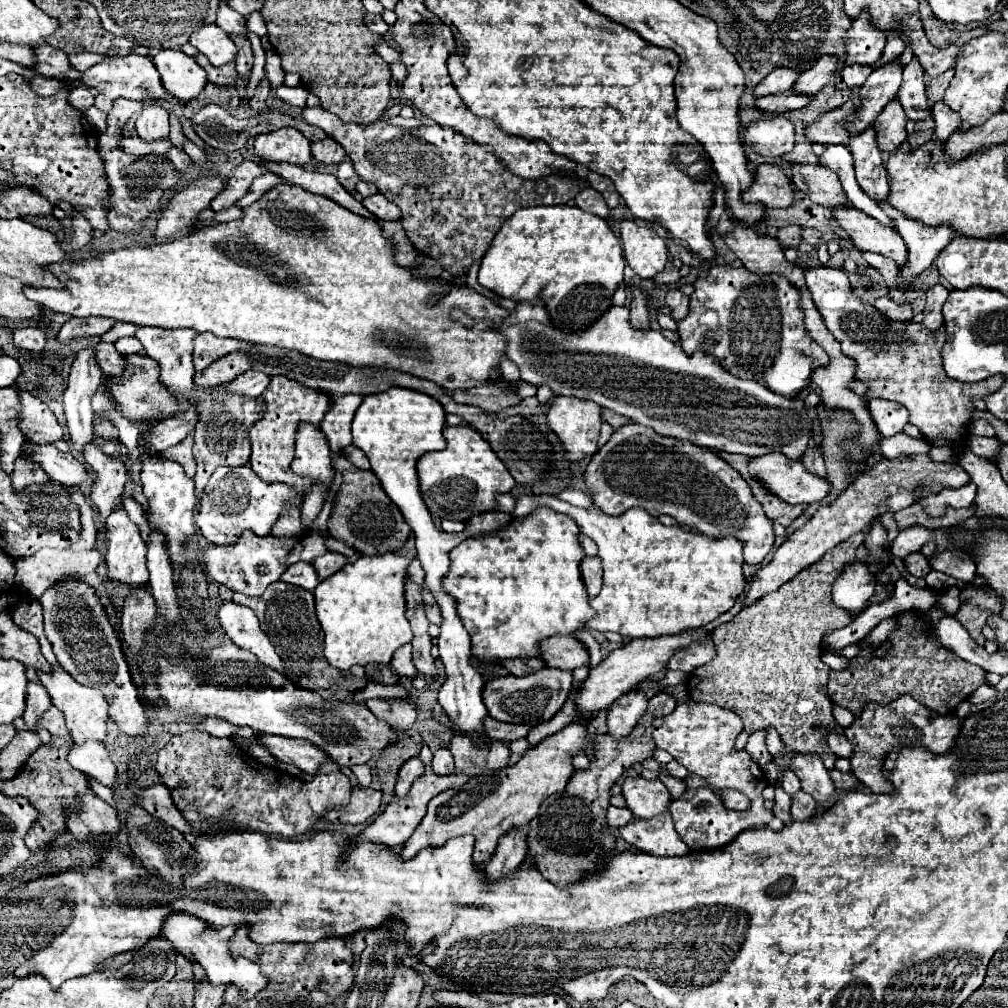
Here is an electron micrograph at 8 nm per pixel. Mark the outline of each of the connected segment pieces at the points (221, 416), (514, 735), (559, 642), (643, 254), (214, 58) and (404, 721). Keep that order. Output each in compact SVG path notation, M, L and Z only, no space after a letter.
M222 386L216 388L192 388L190 400L198 402L200 420L194 432L194 458L198 462L198 470L194 476L196 492L202 492L208 478L218 466L244 466L250 458L250 440L248 428L260 420L262 416L262 400L246 398L238 394L226 394Z
M486 718L484 722L486 734L490 740L504 740L504 742L512 742L518 738L526 738L526 734L530 732L530 726L516 726L516 724L506 724L506 722L496 722L494 718Z
M550 636L542 644L542 660L550 668L558 670L576 670L588 664L590 654L586 646L574 636Z
M622 220L620 238L624 244L626 262L642 278L654 278L664 270L668 250L662 238L650 226L644 226L636 220Z
M216 24L202 26L190 36L190 44L198 48L200 54L204 54L214 66L222 66L226 62L232 62L236 56L236 46L232 38L220 30Z
M366 700L366 706L376 714L376 718L388 722L394 732L406 732L416 722L416 708L402 700Z

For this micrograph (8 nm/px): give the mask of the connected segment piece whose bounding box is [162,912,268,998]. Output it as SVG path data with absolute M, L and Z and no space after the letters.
M174 912L174 914L168 914L168 918L164 918L162 936L168 938L180 952L198 960L206 968L206 976L210 982L214 982L214 984L234 982L244 990L242 998L252 998L258 990L262 990L266 986L268 980L260 974L260 968L252 960L246 960L246 958L234 960L230 956L228 940L234 936L236 929L237 926L226 926L222 930L212 930L212 926L204 926L204 922L200 922L200 918L196 918L192 914Z

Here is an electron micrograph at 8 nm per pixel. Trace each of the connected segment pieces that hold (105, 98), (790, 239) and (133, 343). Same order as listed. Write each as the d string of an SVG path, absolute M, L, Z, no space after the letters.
M131 52L127 56L106 58L106 60L86 70L82 76L82 82L86 86L92 86L98 90L94 106L106 114L110 112L112 104L118 98L130 98L130 100L143 100L148 96L156 98L156 100L166 98L166 90L162 88L160 74L153 62L149 61L148 57L140 56L135 52Z
M788 224L784 228L778 228L776 238L782 246L798 246L802 242L802 226Z
M126 336L126 338L120 338L116 344L116 350L124 356L130 356L130 354L140 354L142 352L142 346L140 346L140 340L134 338L134 336Z

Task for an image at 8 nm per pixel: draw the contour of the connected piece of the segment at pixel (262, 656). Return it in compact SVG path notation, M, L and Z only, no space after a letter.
M226 602L220 606L218 618L224 632L236 646L250 650L264 666L272 666L274 670L280 670L286 678L290 678L290 670L274 652L274 646L270 644L268 636L262 632L260 622L250 608L238 606L234 602Z

